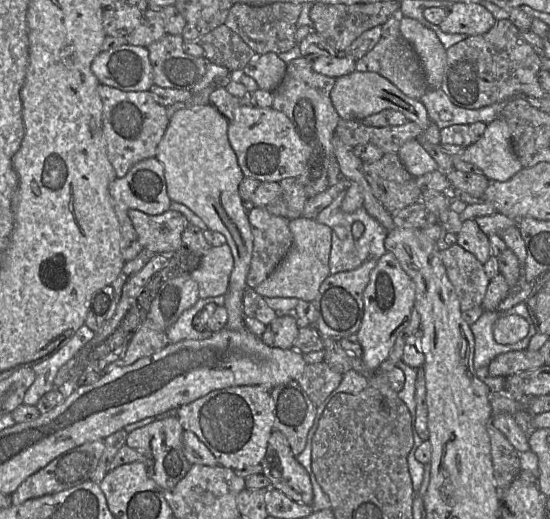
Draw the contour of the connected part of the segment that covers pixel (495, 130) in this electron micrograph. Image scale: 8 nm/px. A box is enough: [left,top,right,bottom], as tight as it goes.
[451,117,523,181]

